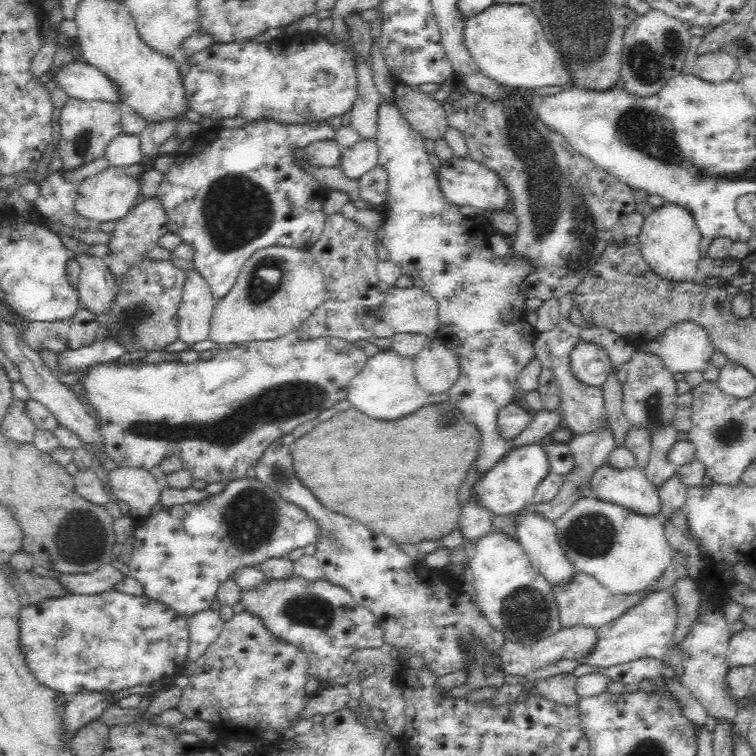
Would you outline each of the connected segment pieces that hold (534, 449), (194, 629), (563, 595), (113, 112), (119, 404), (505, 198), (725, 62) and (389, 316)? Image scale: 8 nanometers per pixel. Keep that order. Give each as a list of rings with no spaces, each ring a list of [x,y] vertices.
[[[543,442],[510,449],[502,460],[494,464],[494,468],[475,483],[472,496],[475,496],[479,504],[482,504],[483,508],[488,508],[495,516],[522,512],[533,501],[536,488],[551,472],[551,466],[542,445]]]
[[[204,610],[187,618],[189,628],[188,660],[198,660],[218,638],[225,622],[216,610]]]
[[[576,571],[570,582],[553,587],[553,591],[563,628],[574,628],[576,626],[592,628],[602,627],[617,620],[654,590],[648,588],[634,594],[614,595],[594,577]]]
[[[69,97],[61,108],[59,117],[60,141],[56,156],[62,160],[62,170],[72,172],[82,164],[105,156],[108,144],[122,133],[121,103],[110,103],[102,100],[80,100]]]
[[[292,331],[272,340],[248,341],[230,350],[218,350],[209,360],[97,364],[89,367],[87,373],[83,371],[84,377],[79,381],[86,396],[79,396],[78,401],[95,410],[106,453],[120,467],[149,471],[164,457],[176,455],[180,457],[181,469],[190,473],[193,480],[228,483],[245,478],[247,470],[254,467],[274,440],[343,400],[350,381],[366,366],[368,359],[363,348],[347,340],[312,338]]]
[[[453,156],[450,160],[441,161],[437,183],[444,198],[458,207],[474,206],[479,213],[485,214],[510,208],[509,190],[504,186],[503,180],[496,172],[469,156],[464,158]]]
[[[716,50],[696,58],[693,68],[693,76],[706,80],[709,83],[717,83],[730,80],[732,74],[739,68],[737,58],[730,54]]]
[[[390,286],[378,312],[396,333],[416,333],[436,338],[439,329],[439,306],[427,292],[410,286]]]

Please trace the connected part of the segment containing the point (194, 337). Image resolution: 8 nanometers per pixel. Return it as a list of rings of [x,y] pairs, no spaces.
[[[194,267],[185,272],[186,280],[177,310],[178,338],[186,344],[194,344],[209,338],[215,298],[206,279]]]

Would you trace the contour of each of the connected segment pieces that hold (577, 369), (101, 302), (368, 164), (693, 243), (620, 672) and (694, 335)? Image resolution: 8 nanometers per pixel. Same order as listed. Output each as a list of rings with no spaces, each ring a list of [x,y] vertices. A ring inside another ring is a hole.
[[[581,340],[570,353],[570,370],[584,384],[600,387],[610,376],[612,364],[604,347]]]
[[[76,253],[74,258],[82,268],[76,287],[79,303],[94,315],[106,312],[117,291],[116,278],[100,257]]]
[[[361,139],[341,152],[339,165],[344,174],[357,181],[378,164],[379,150],[374,139]]]
[[[670,202],[653,207],[649,214],[646,214],[637,237],[637,247],[643,259],[658,277],[671,282],[693,281],[697,273],[698,260],[702,257],[699,251],[702,233],[698,230],[694,215],[690,214],[690,211]]]
[[[641,658],[606,668],[593,667],[586,663],[579,664],[571,673],[577,677],[592,674],[592,672],[597,672],[598,674],[604,673],[606,678],[614,682],[620,680],[620,682],[624,682],[626,685],[637,685],[642,680],[658,678],[663,667],[662,660]]]
[[[686,320],[673,324],[657,337],[637,346],[635,351],[658,355],[666,370],[676,374],[712,368],[715,348],[705,328]]]

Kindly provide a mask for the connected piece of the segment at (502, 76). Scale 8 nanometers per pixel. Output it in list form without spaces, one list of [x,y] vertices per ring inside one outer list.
[[[492,4],[480,14],[466,19],[464,29],[466,49],[484,76],[512,89],[537,90],[542,86],[570,86],[572,77],[566,67],[566,61],[562,59],[562,53],[546,39],[542,23],[528,4]]]

